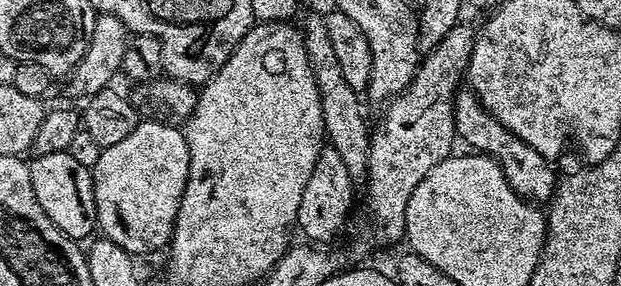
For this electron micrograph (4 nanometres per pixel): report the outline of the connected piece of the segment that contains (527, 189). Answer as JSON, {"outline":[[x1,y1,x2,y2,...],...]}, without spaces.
{"outline":[[470,87,460,88,455,94,455,136,461,139,467,145,472,145,472,150,478,151,483,155,494,157,495,162,501,167,501,171,507,179,509,185,517,191,519,197,525,197,532,203,547,203,555,195,555,187,557,184,557,172,552,162,545,156,541,155,541,151,537,151,533,147,529,147,529,143,525,143,525,139,517,139,517,135,513,135,513,131,509,131,509,127,501,124,493,114,481,103,481,99,475,94,475,90]]}

